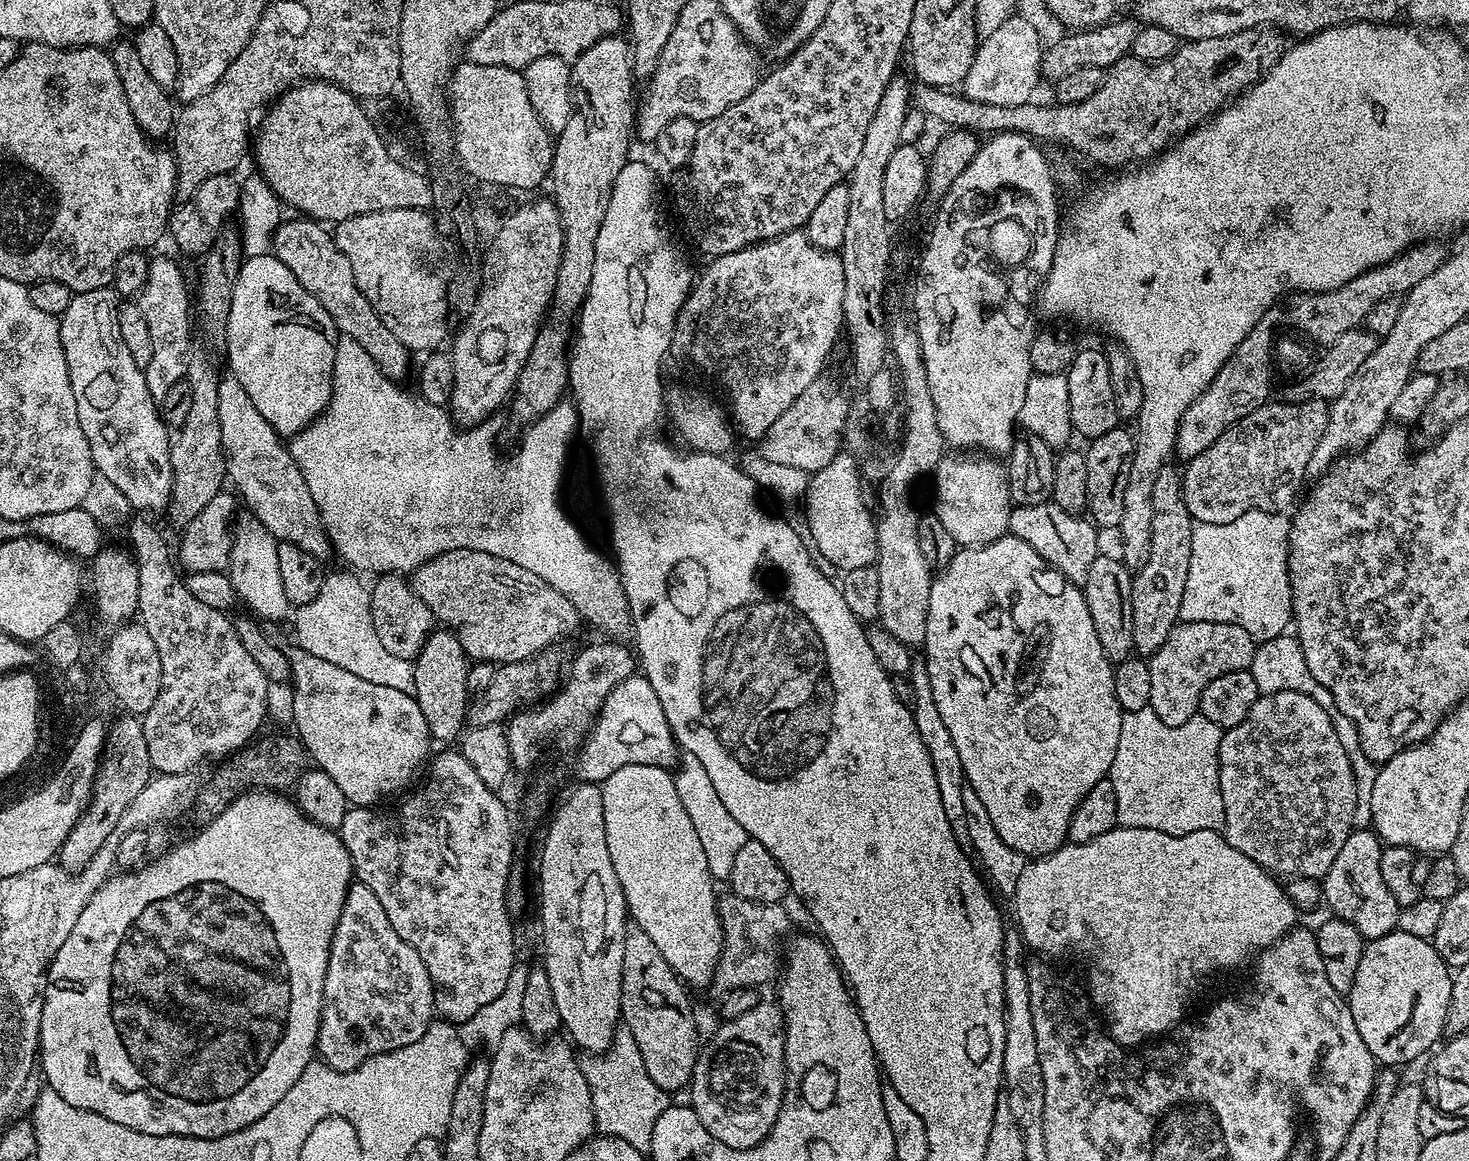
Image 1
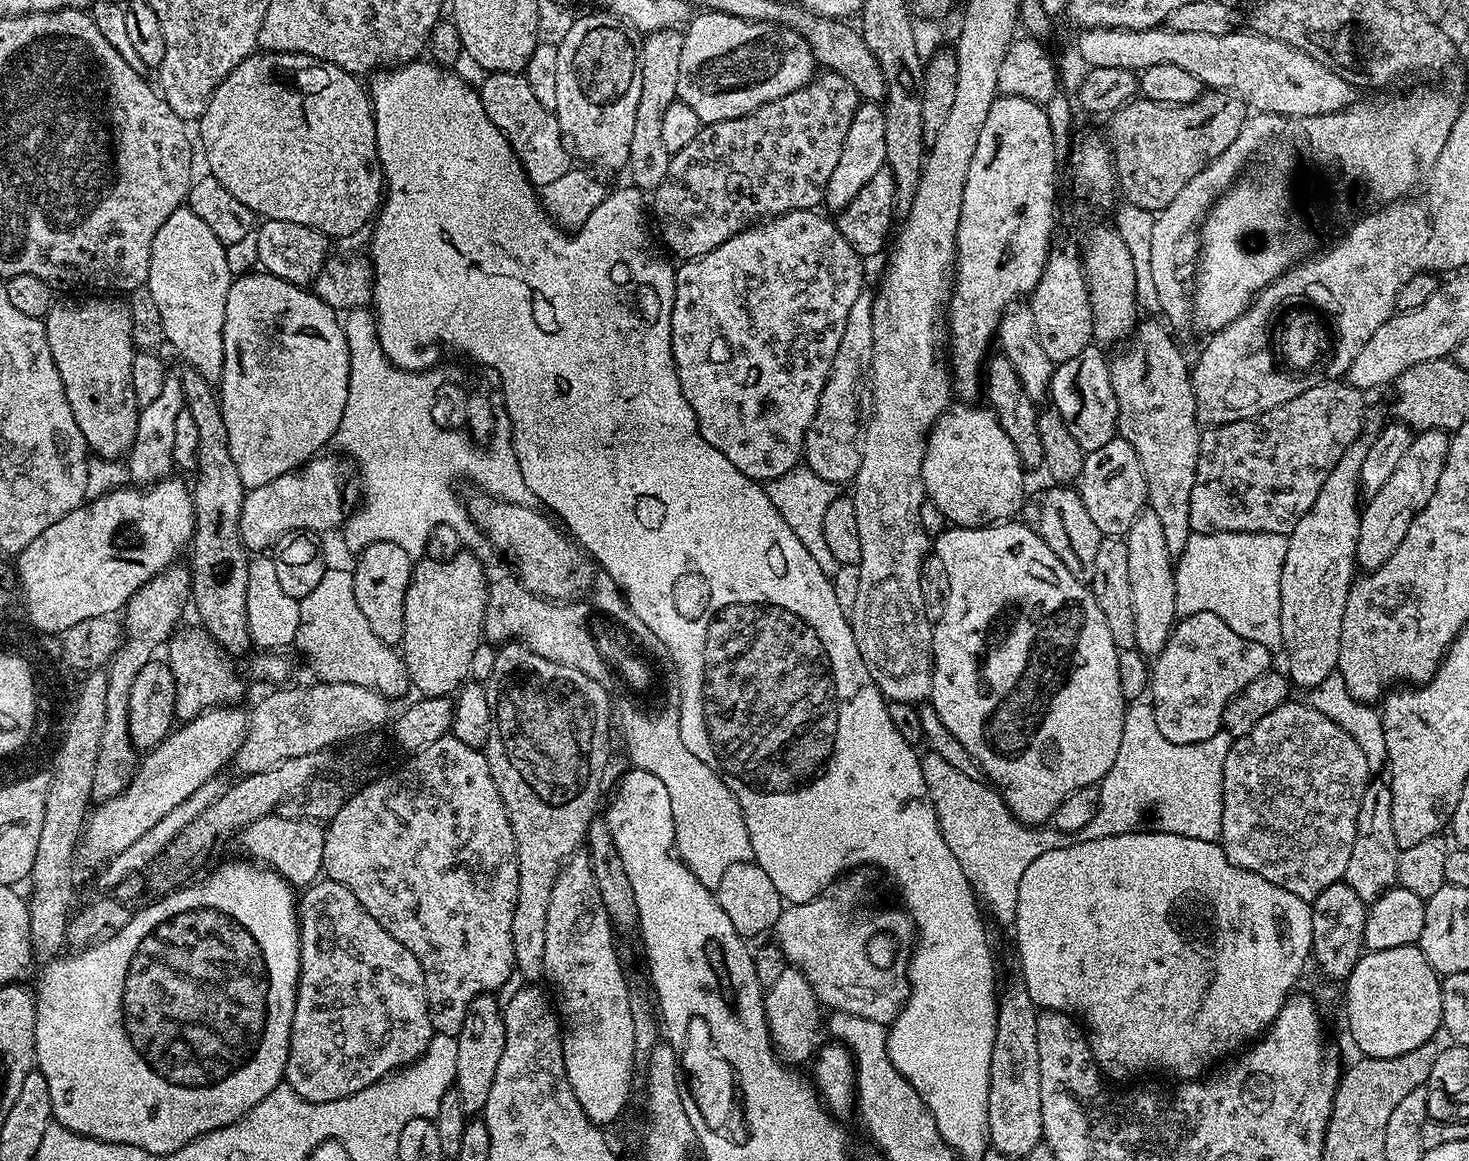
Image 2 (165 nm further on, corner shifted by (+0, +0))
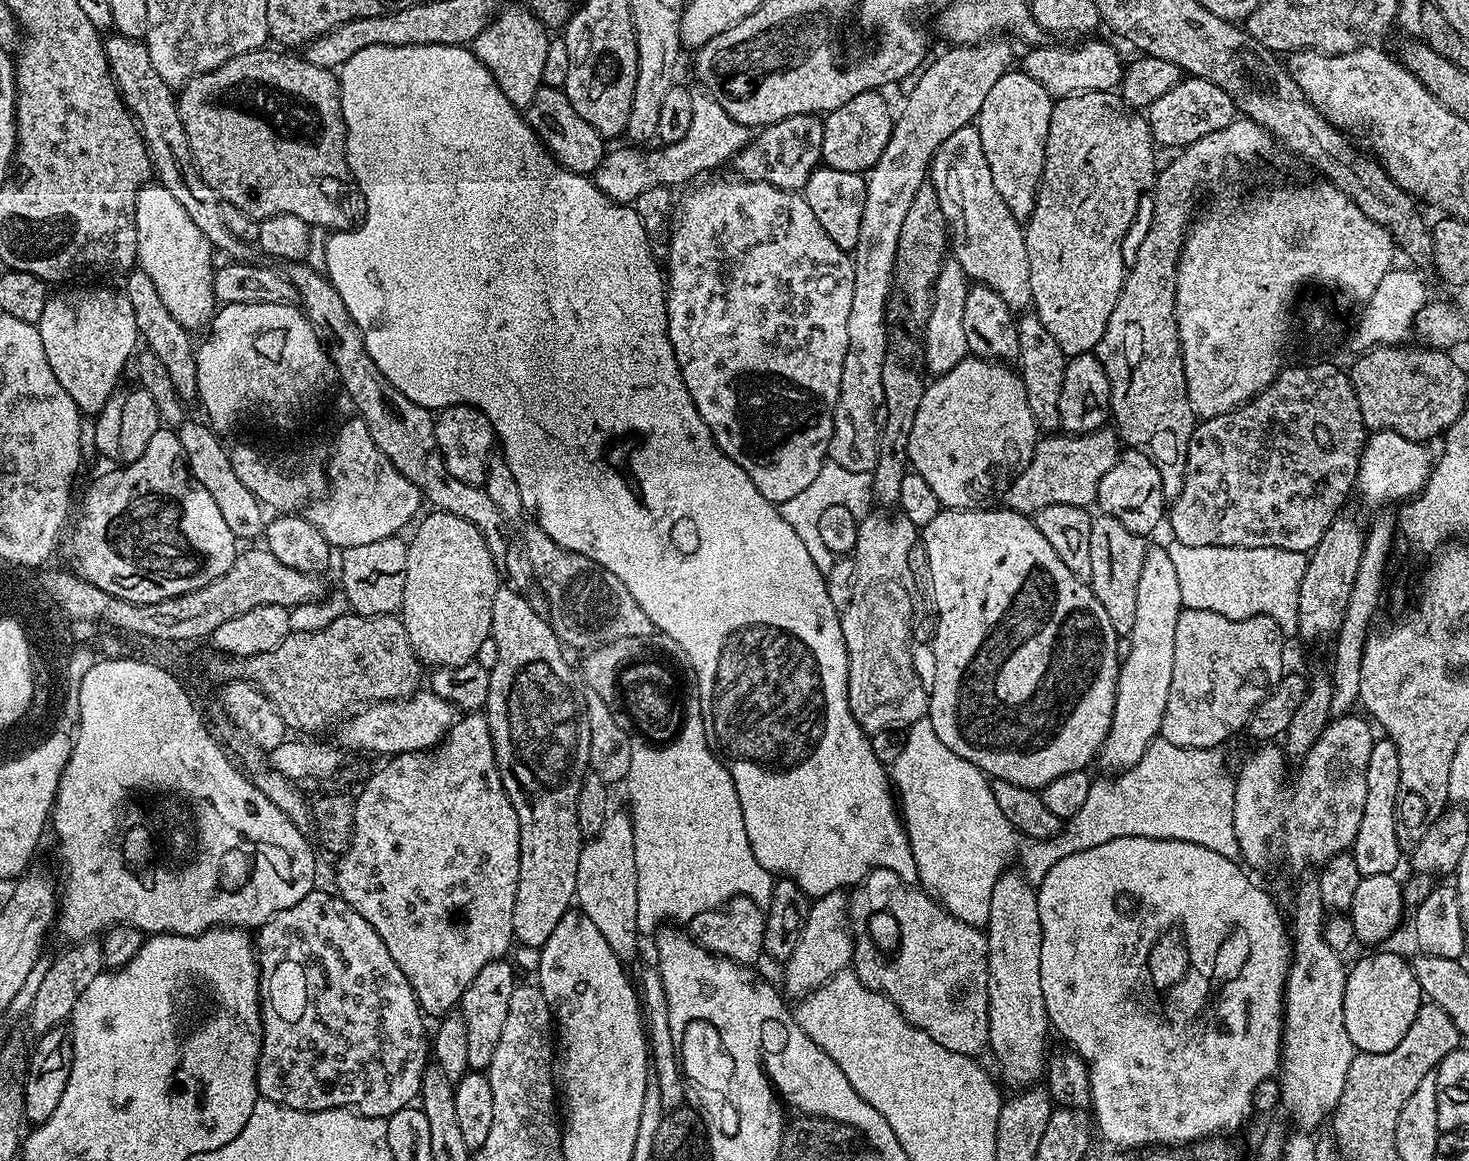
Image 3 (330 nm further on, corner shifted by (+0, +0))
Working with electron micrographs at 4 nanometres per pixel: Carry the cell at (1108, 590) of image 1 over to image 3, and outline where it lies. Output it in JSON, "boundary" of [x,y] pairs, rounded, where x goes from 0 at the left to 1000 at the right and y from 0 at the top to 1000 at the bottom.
{"boundary":[[[749,443],[742,453],[742,506],[750,519],[750,525],[756,531],[760,549],[767,550],[772,543],[772,529],[775,525],[775,498],[780,475],[779,463],[772,460],[761,450],[761,446]]]}

